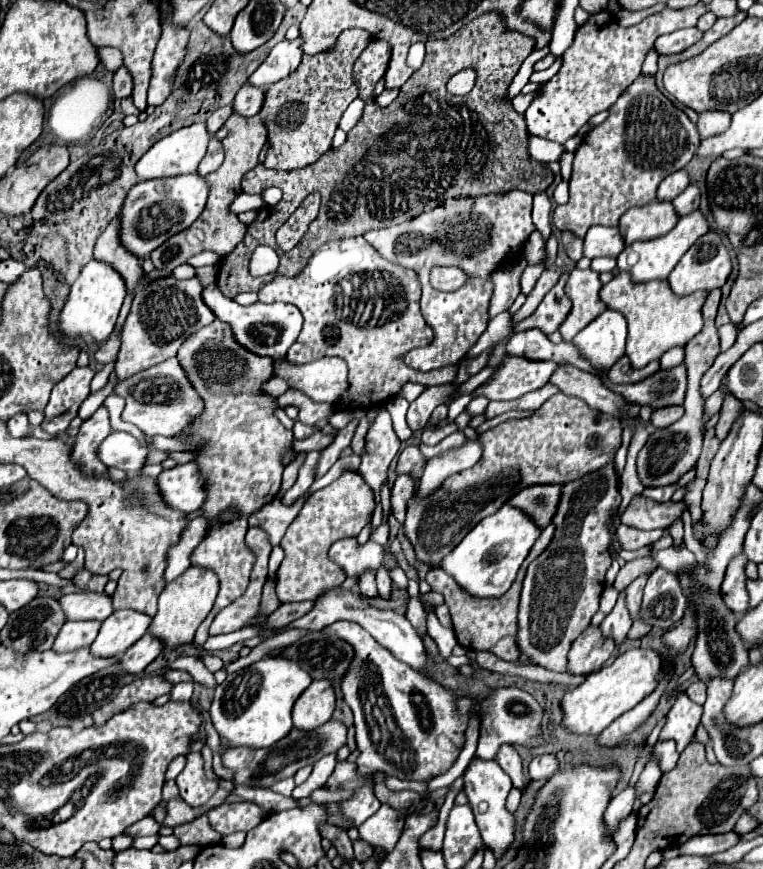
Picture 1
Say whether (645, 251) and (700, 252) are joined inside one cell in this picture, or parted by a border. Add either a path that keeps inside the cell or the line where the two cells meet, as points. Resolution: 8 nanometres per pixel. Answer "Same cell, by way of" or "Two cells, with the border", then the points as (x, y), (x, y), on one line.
Two cells, with the border (667, 280), (670, 272), (674, 270), (682, 256), (702, 236), (705, 236), (710, 231)

